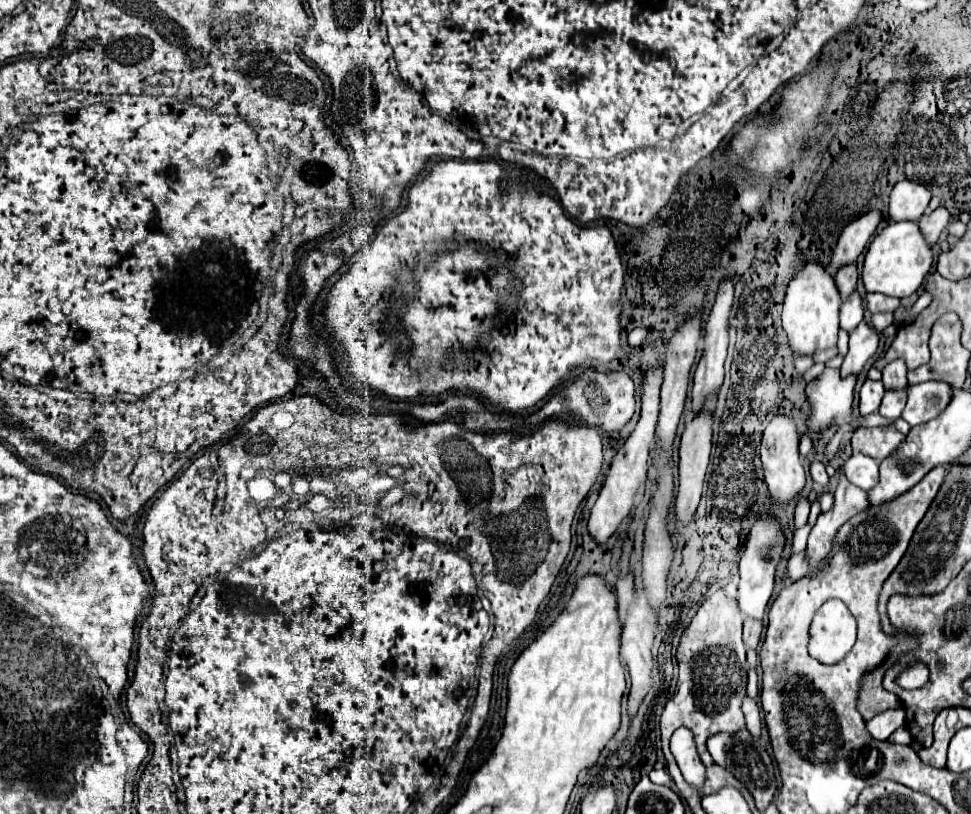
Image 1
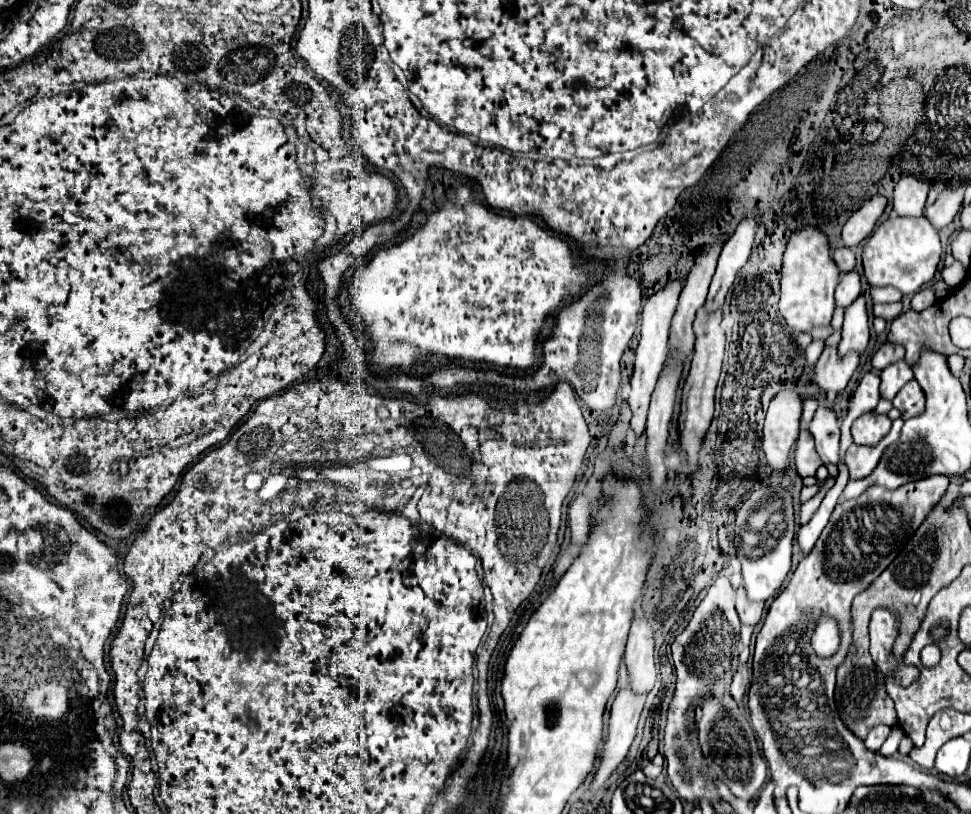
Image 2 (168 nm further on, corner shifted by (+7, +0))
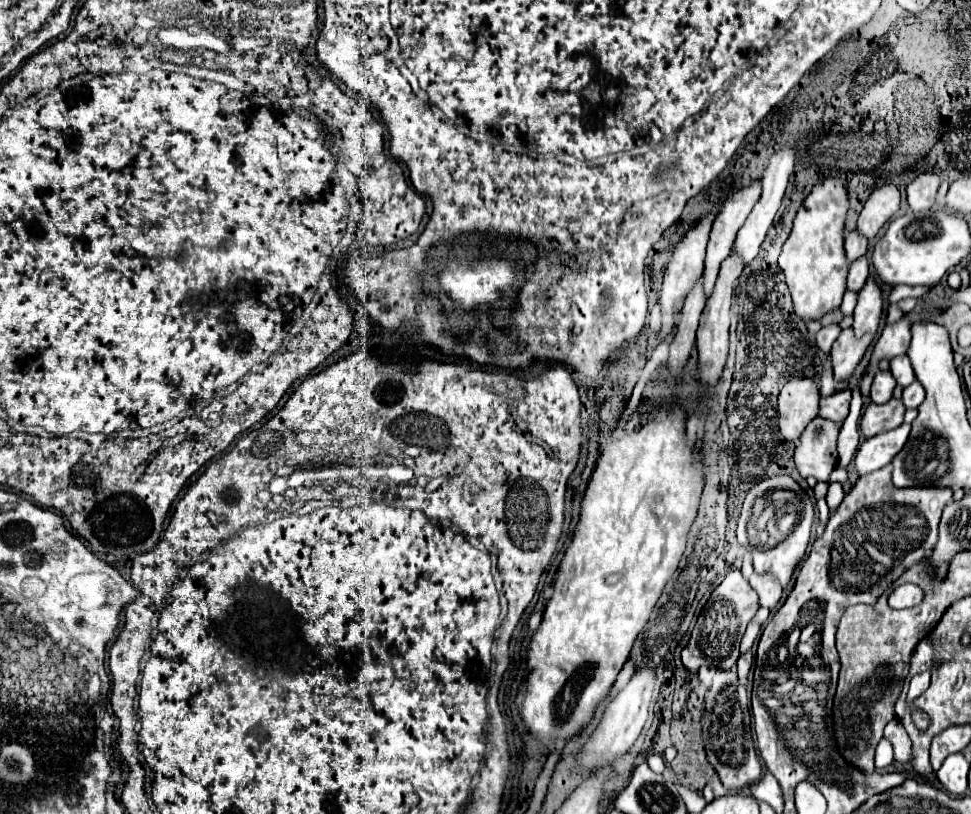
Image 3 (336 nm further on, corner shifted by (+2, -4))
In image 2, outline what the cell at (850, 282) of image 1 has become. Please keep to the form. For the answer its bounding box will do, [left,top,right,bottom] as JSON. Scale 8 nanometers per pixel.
[832,248,856,274]

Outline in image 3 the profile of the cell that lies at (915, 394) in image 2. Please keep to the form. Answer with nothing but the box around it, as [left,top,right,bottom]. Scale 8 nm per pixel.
[903,380,925,408]

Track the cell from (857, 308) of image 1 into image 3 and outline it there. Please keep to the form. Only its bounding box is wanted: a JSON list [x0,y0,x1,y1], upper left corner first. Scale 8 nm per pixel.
[847,256,869,290]

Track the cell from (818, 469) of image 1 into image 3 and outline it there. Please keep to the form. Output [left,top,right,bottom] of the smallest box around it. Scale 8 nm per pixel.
[795,418,841,480]

